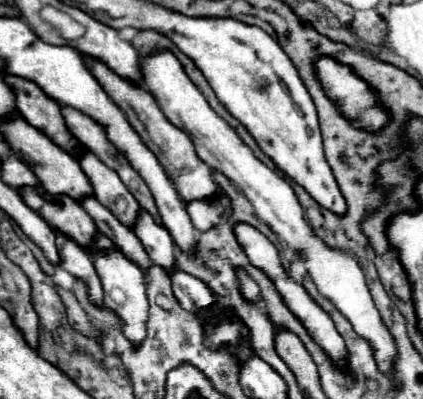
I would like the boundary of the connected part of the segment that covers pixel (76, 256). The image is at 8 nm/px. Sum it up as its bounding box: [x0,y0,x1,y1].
[54,232,102,306]

